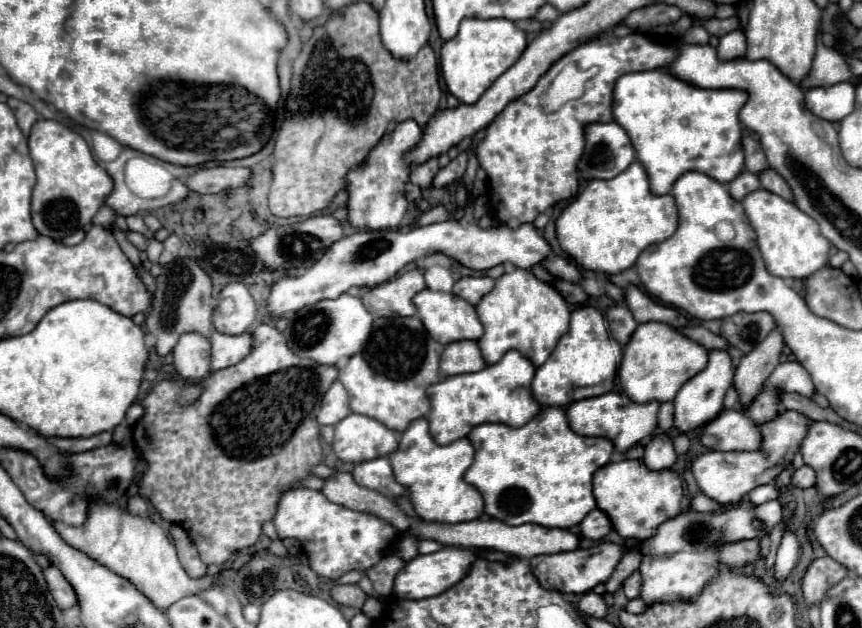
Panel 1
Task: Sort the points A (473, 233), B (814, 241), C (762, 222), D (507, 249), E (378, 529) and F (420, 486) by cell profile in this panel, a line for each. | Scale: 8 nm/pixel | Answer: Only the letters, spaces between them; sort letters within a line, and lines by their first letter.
A D
B C
E
F

